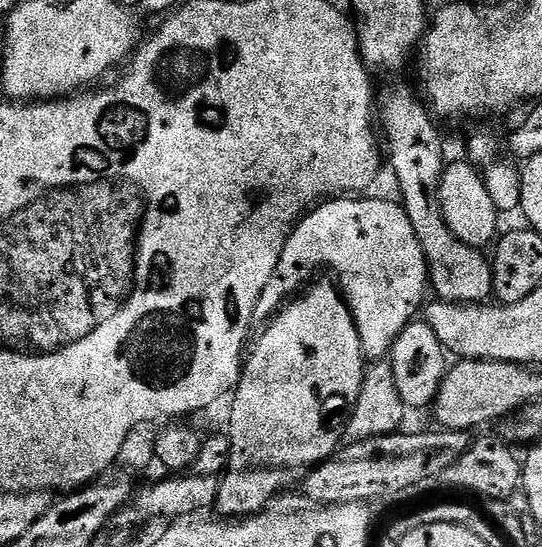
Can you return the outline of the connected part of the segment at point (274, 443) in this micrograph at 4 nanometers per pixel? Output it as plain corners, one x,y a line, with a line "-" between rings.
312,283
302,294
296,295
294,299
284,304
274,316
270,317
268,324
271,325
260,334
259,341
257,341
255,345
253,345
254,343
250,345
249,355
246,357
243,365
243,374
239,377
239,383
235,385
233,395
230,397
230,400
232,399
231,429
229,429
231,453
229,454
227,470
220,479
219,493
215,499
215,508
220,517
246,518
249,516
258,516
260,512
266,509
267,505
270,504
272,500
290,489
287,487
294,482
295,475
297,475
297,480
300,474
310,472
311,469
316,468
316,466
322,464
323,461
328,460
330,456
334,456
337,449
340,447
340,429
338,432
338,430
327,421
327,415
335,408
334,400
343,400
344,409
350,410
355,407
357,398
361,394
361,386
363,385
365,357
363,354
363,343
361,342
359,331
355,325
355,313
352,312
347,301
343,299
342,291
340,291
334,283
331,284

